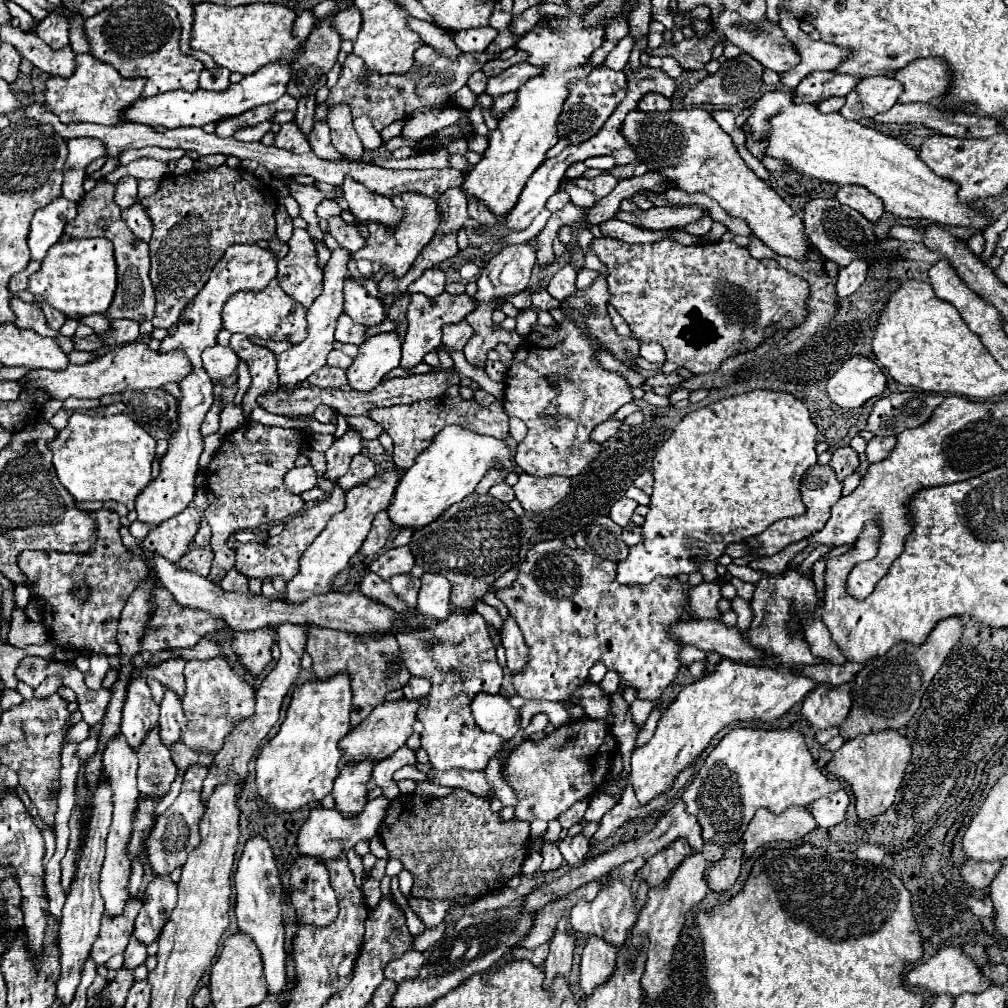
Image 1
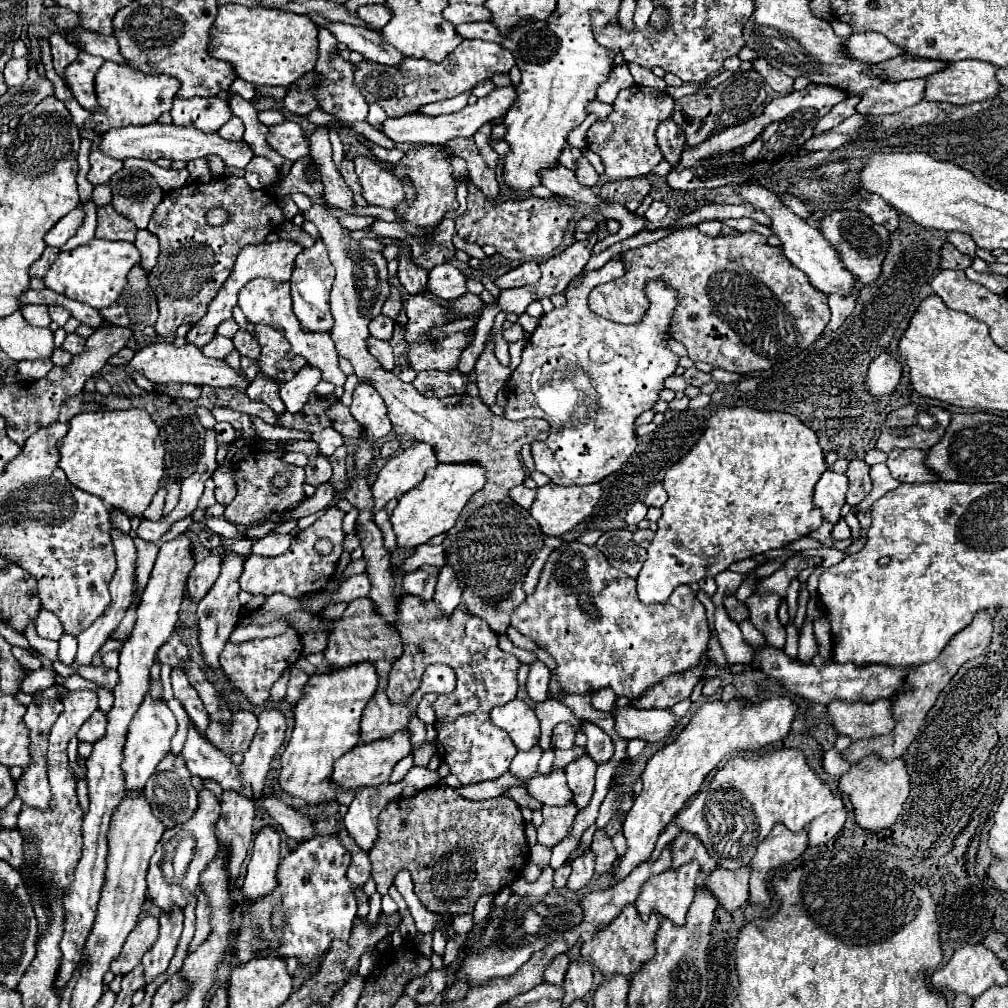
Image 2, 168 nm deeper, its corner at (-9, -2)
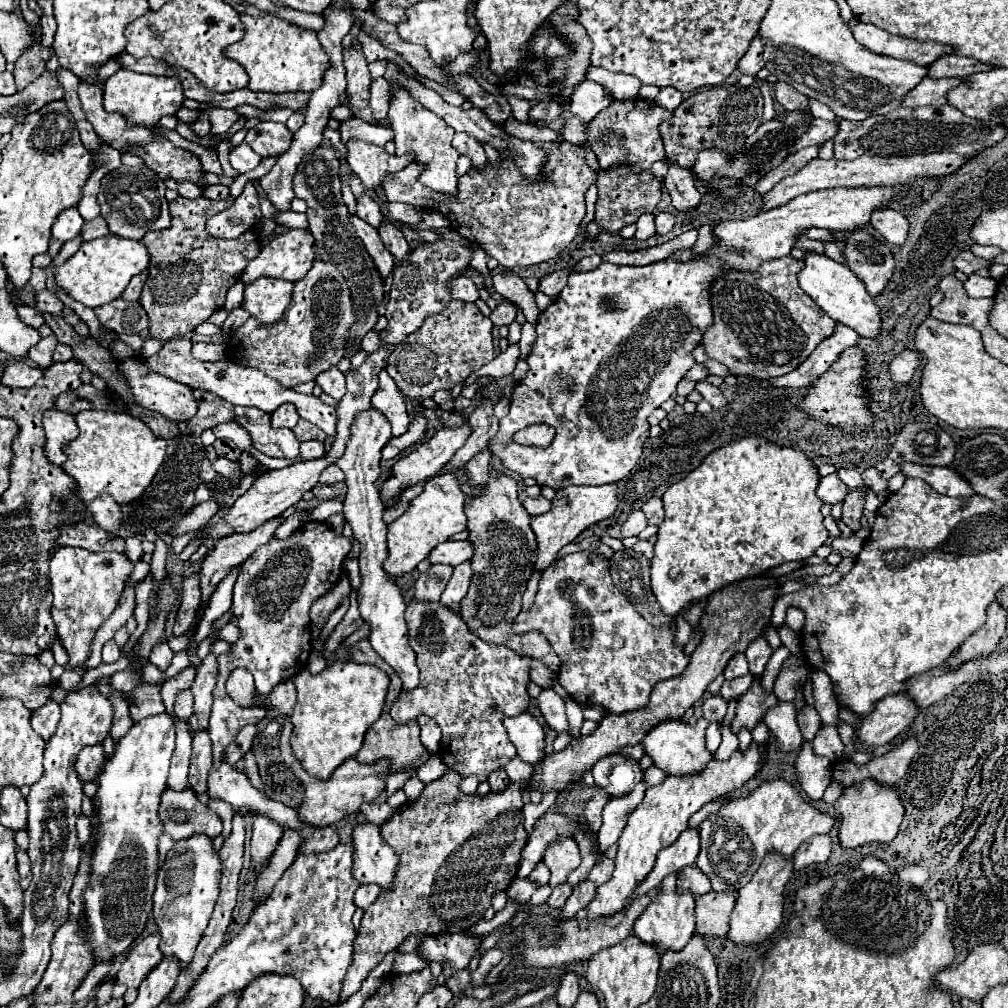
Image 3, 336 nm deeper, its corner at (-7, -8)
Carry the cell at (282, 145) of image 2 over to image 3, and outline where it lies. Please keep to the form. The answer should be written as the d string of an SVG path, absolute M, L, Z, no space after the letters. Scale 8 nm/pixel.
M260 122L248 130L244 142L262 158L280 156L282 152L286 152L290 148L292 132L286 128L286 124Z

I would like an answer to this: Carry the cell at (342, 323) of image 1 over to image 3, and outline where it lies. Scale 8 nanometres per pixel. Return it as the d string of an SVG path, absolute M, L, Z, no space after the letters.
M380 370L378 380L380 384L372 396L372 406L378 408L390 420L392 436L400 436L410 426L410 418L406 412L406 404L402 400L402 392L398 390L394 378L386 370Z

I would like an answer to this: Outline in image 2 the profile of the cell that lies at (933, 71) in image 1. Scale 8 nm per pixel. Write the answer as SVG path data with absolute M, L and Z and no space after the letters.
M980 60L952 62L944 70L930 74L926 78L926 100L948 102L948 104L958 104L958 106L982 102L982 100L992 100L1002 90L1000 82L996 82L996 70L998 70L998 66L994 66L990 62L980 62Z

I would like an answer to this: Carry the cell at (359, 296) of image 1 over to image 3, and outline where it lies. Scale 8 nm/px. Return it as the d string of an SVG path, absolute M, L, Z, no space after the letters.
M370 330L366 334L366 340L362 340L362 350L366 352L376 352L380 348L380 334L376 330Z

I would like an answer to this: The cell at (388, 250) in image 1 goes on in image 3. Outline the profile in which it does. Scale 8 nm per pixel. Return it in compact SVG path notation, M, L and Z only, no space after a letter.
M392 86L392 92L394 92L394 98L390 102L388 118L392 120L392 126L394 126L394 132L396 132L396 138L394 138L396 154L402 156L408 150L414 152L416 162L424 166L422 174L418 176L418 182L424 184L426 188L436 190L436 192L446 192L450 196L456 196L456 184L458 184L456 160L458 160L458 152L454 152L454 148L450 144L450 140L454 136L454 130L440 116L434 116L432 112L424 110L422 104L418 104L404 88Z

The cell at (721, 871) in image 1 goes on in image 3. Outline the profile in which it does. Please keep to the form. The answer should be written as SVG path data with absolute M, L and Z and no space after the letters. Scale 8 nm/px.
M706 892L696 898L696 932L700 936L726 936L730 930L730 912L734 908L734 892Z

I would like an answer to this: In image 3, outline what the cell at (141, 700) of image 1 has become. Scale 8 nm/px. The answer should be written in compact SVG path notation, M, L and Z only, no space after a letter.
M166 712L148 716L134 722L98 776L94 806L102 816L102 836L98 836L98 852L94 852L92 880L84 890L84 914L90 922L90 944L96 962L128 952L152 912L152 892L158 872L156 842L162 834L158 804L162 788L166 788L172 750L172 718Z

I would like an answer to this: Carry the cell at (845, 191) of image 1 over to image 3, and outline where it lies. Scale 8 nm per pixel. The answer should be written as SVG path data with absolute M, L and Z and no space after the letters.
M890 208L874 210L870 216L870 224L874 226L876 232L880 232L884 236L886 242L900 246L906 240L908 220L896 210L890 210Z

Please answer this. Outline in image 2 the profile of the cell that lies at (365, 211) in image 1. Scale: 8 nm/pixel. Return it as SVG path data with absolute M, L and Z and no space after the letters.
M356 156L354 164L366 202L384 208L396 208L402 200L414 198L412 186L408 186L408 182L400 182L392 170L386 170L374 158Z

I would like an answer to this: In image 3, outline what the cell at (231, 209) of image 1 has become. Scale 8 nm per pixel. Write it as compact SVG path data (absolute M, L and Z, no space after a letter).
M182 198L170 202L172 222L164 230L148 232L142 242L150 252L150 276L142 288L140 304L150 318L150 334L156 340L172 340L190 334L198 324L206 322L216 310L224 306L224 298L230 286L234 286L242 274L242 268L260 252L256 230L248 230L236 240L212 238L204 230L208 214L218 214L232 206L234 198L222 200L210 198Z

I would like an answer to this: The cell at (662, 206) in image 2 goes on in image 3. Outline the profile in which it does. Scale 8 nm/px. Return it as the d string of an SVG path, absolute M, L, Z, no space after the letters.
M658 212L654 216L654 224L656 224L656 232L658 234L666 234L674 228L674 216L670 212Z

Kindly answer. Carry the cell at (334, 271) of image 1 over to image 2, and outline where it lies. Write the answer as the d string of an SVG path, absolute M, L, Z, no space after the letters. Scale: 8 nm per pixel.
M310 364L304 366L292 380L284 382L280 386L280 398L286 406L286 412L290 414L296 414L302 410L302 406L306 404L308 396L314 392L316 384L322 380L320 376L320 370L318 368L312 368Z

